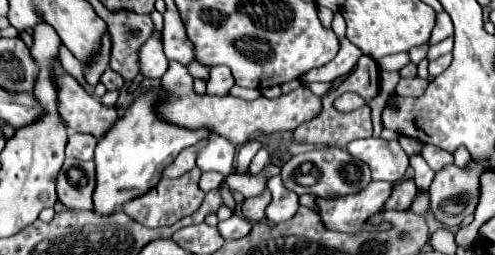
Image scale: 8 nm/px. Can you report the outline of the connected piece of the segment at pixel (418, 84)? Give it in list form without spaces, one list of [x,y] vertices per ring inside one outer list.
[[[400,77],[400,95],[406,97],[420,97],[428,87],[428,79],[420,77]]]

